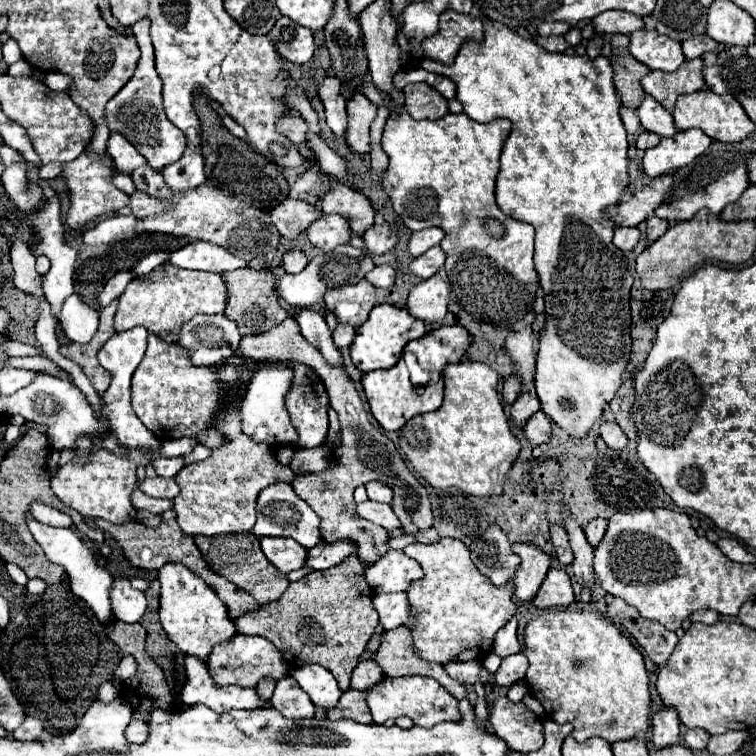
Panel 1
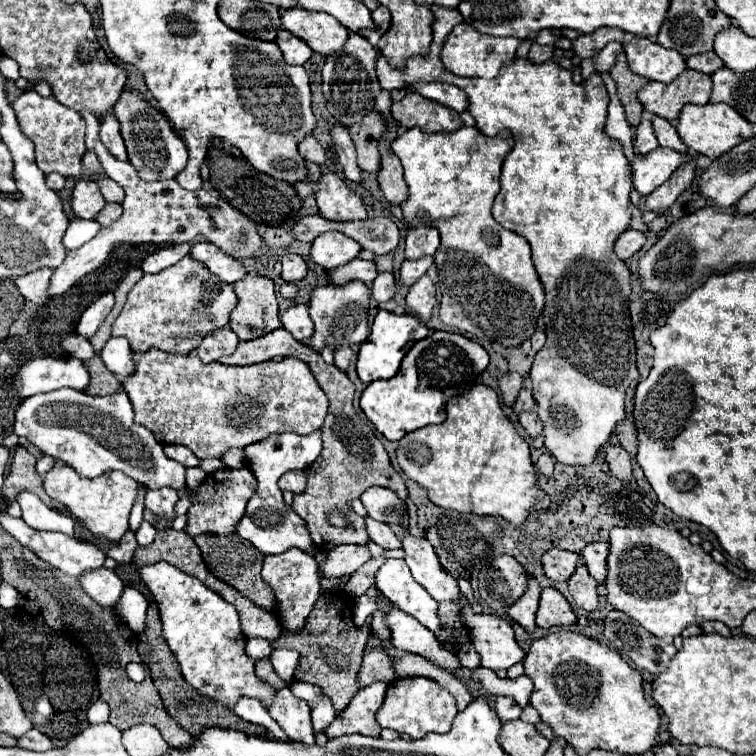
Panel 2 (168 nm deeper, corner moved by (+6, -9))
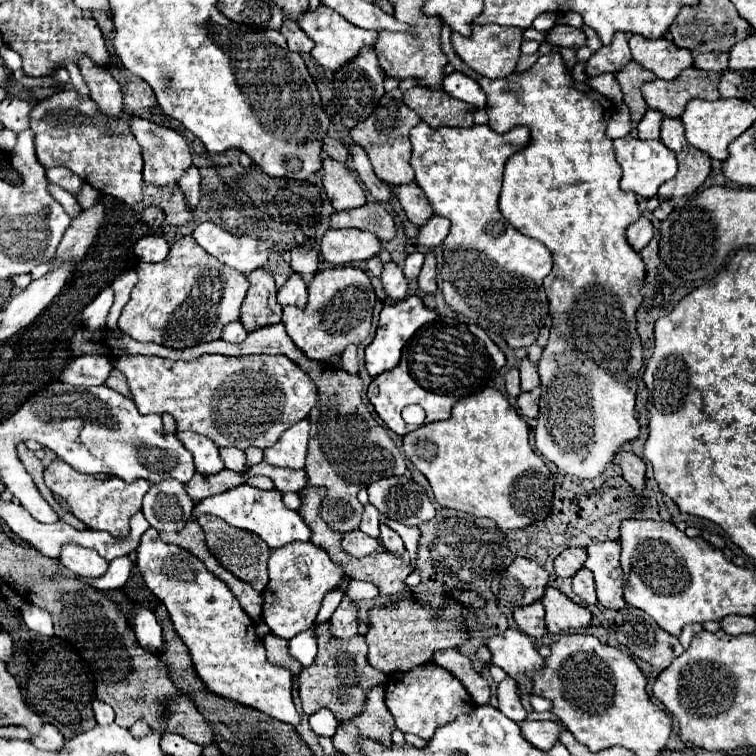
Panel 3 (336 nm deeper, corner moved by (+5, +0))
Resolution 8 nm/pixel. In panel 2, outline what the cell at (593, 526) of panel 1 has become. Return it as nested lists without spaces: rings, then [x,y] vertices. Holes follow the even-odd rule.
[[[591,542],[579,554],[585,558],[585,566],[589,568],[591,576],[603,584],[605,580],[605,558],[607,558],[607,542]]]

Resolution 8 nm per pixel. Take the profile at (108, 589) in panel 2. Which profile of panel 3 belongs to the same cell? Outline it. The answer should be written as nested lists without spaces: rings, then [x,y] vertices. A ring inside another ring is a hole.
[[[76,543],[64,545],[58,559],[64,567],[68,567],[70,571],[74,571],[80,577],[100,577],[108,569],[106,559],[102,559],[96,551],[76,545]]]

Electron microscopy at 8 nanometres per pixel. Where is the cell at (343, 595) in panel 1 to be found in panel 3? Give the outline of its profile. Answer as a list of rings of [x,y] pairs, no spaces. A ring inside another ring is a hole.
[[[322,623],[318,627],[318,655],[310,667],[304,667],[298,677],[298,691],[302,701],[302,711],[308,715],[326,707],[334,713],[334,717],[344,723],[354,719],[364,711],[364,701],[368,691],[378,685],[386,685],[386,675],[368,665],[366,641],[362,635],[352,639],[336,639],[330,635],[330,625]]]

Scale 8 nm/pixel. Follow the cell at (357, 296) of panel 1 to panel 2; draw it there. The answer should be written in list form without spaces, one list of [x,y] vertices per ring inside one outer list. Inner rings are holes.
[[[363,282],[315,288],[311,294],[311,302],[309,302],[309,316],[315,322],[315,334],[307,342],[307,346],[319,352],[325,346],[339,348],[343,344],[361,344],[369,336],[369,324],[367,324],[369,296],[371,292]]]

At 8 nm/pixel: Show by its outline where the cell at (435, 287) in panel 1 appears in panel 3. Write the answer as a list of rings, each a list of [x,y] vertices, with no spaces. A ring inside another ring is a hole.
[[[432,251],[426,253],[426,261],[424,261],[424,267],[422,267],[420,277],[418,277],[418,287],[424,293],[436,291],[436,257]]]

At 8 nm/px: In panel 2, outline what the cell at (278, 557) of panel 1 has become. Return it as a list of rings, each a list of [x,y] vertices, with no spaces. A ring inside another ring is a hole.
[[[289,548],[287,552],[283,554],[271,554],[271,556],[265,556],[263,560],[263,570],[261,570],[261,576],[263,580],[273,588],[275,596],[277,596],[277,618],[281,620],[283,628],[287,632],[297,632],[303,624],[305,624],[305,618],[309,616],[315,600],[319,598],[321,594],[321,586],[319,586],[319,580],[321,580],[321,574],[319,574],[319,564],[313,556],[309,554],[303,554],[303,550],[295,550],[295,548]]]

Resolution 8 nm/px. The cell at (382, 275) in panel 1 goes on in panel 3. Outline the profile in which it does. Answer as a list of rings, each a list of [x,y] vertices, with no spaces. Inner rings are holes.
[[[386,263],[380,279],[382,279],[384,291],[388,297],[392,297],[392,299],[406,299],[408,297],[408,281],[396,263]]]

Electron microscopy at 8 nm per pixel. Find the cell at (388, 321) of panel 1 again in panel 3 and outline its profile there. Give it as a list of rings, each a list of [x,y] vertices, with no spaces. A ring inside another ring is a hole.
[[[412,295],[404,301],[398,301],[394,305],[386,305],[380,313],[380,325],[378,325],[378,331],[376,331],[376,337],[374,341],[366,347],[366,369],[372,377],[384,373],[384,371],[390,371],[398,365],[400,361],[400,355],[402,355],[402,347],[406,345],[406,341],[428,321],[436,319],[436,311],[434,309],[428,309],[420,297]]]

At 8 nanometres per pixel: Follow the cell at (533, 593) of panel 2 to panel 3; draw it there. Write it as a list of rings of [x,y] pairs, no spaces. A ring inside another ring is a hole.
[[[532,603],[532,607],[520,607],[514,611],[514,621],[518,623],[520,631],[534,639],[542,639],[546,633],[546,623],[544,623],[544,605],[542,603]]]

